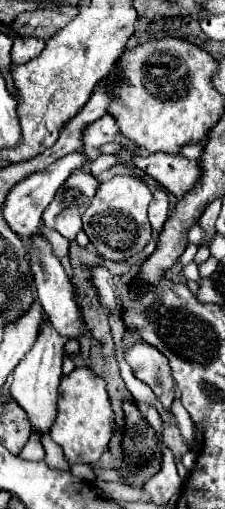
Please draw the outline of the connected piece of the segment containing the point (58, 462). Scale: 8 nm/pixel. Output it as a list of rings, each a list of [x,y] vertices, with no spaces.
[[[46,433],[46,437],[42,439],[42,445],[44,445],[44,451],[46,451],[44,461],[46,461],[48,467],[52,467],[52,469],[68,469],[68,463],[66,463],[66,459],[64,459],[62,451],[60,451],[60,445],[52,443],[52,439],[50,439],[48,433]]]

